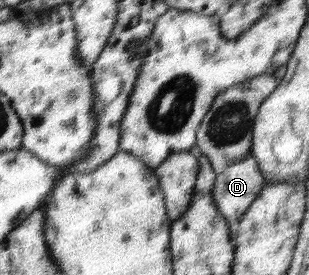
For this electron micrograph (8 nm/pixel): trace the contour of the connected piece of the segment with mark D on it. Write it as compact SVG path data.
M251 155L226 167L217 176L211 195L219 212L237 224L260 196L264 176Z

